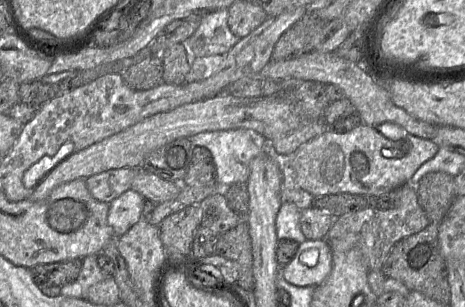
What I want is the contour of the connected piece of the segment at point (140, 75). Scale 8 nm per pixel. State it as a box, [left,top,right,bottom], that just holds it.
[57,48,163,95]

